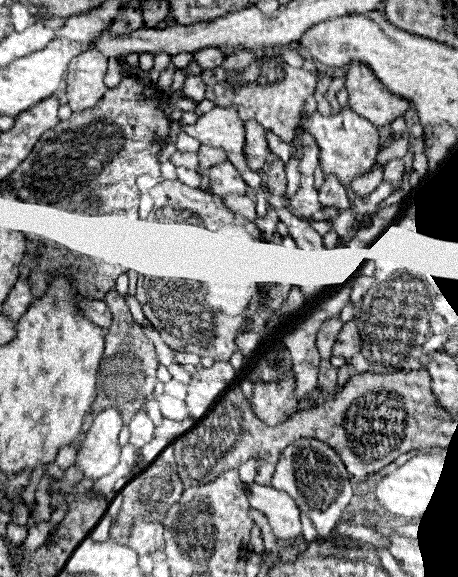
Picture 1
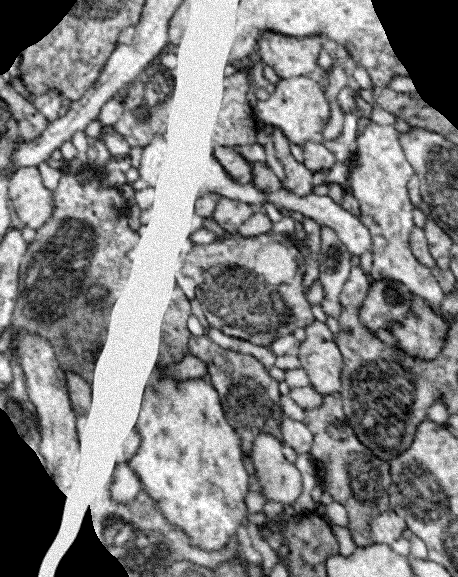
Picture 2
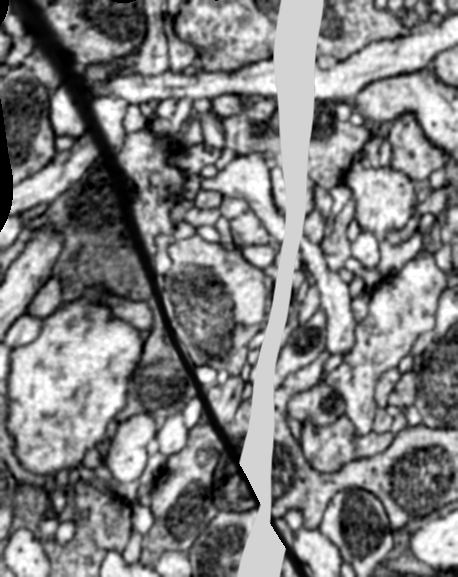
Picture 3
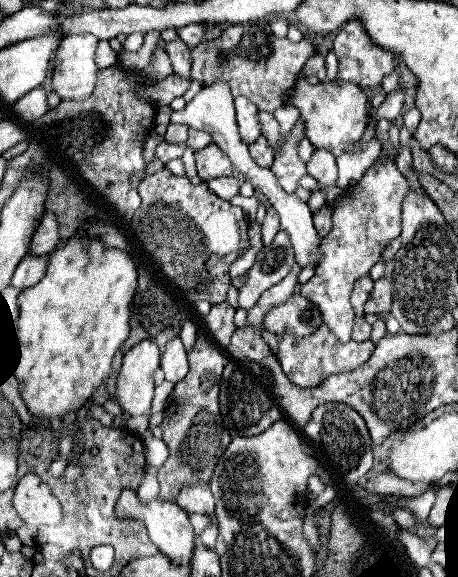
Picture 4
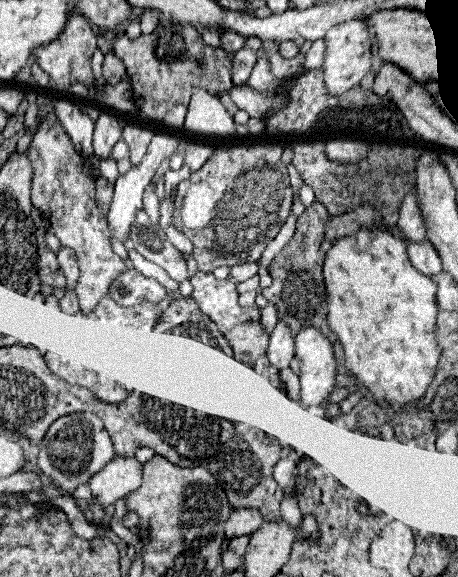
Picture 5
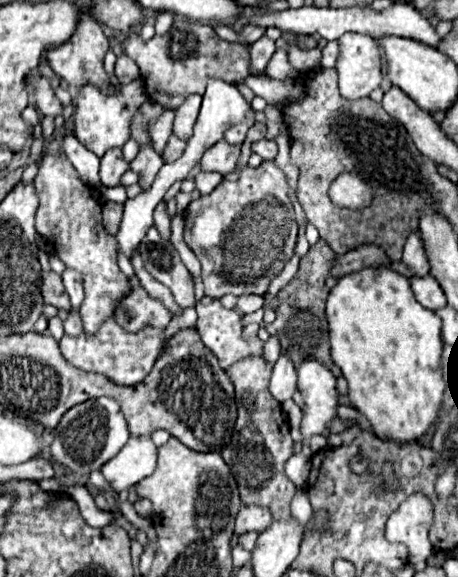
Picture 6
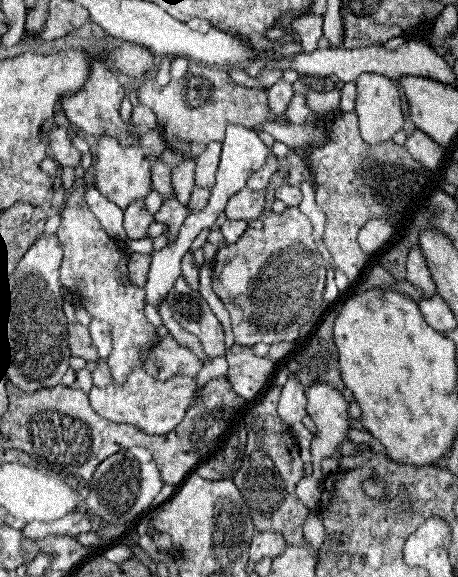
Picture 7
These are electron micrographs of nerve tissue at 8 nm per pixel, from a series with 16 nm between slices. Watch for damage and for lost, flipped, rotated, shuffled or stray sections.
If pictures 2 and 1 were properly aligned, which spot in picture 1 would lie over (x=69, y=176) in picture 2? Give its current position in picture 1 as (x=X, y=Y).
(x=131, y=84)

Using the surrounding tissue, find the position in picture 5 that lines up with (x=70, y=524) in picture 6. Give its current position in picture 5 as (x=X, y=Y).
(x=59, y=537)

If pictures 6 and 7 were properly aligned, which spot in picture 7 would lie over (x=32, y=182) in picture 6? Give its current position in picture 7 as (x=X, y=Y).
(x=54, y=235)

